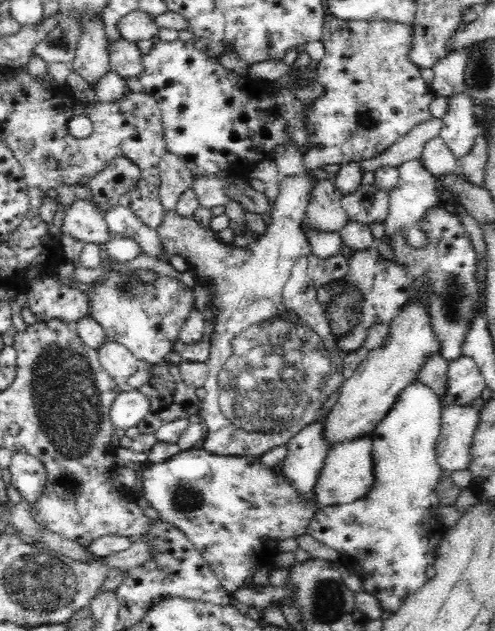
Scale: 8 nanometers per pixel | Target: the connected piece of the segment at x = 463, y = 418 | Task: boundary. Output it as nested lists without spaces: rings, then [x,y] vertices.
[[[443,405],[441,430],[436,442],[438,463],[443,471],[469,468],[471,442],[479,424],[479,411],[467,405]]]

